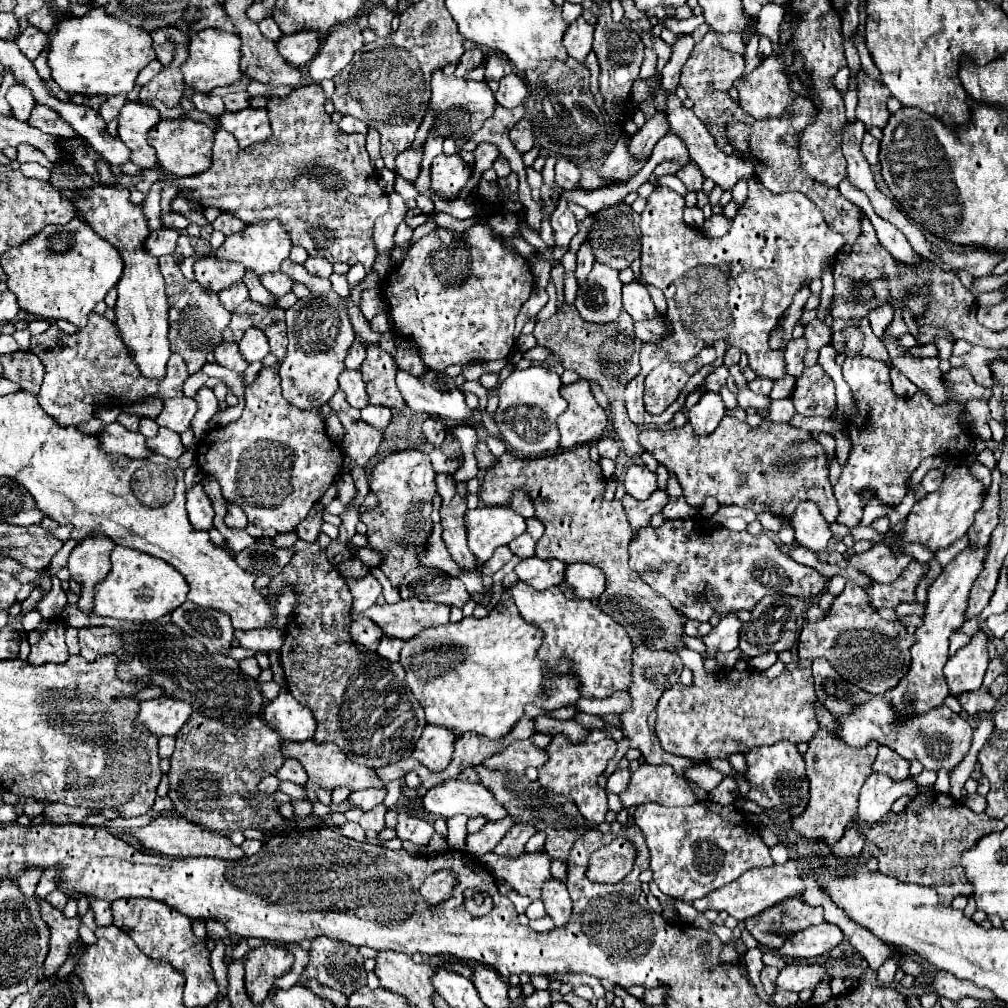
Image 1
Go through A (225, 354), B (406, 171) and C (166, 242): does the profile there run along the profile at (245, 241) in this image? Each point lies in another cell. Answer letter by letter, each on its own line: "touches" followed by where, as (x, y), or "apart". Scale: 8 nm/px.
A: apart
B: apart
C: apart

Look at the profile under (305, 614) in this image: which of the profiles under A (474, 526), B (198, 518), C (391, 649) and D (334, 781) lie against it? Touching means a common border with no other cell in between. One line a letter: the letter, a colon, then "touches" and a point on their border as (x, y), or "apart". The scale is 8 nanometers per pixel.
A: apart
B: apart
C: touches (385, 658)
D: touches (344, 753)

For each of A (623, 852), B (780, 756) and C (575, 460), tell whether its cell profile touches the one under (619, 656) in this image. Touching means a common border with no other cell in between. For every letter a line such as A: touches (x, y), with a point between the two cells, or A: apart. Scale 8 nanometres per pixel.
A: apart
B: apart
C: touches (617, 622)

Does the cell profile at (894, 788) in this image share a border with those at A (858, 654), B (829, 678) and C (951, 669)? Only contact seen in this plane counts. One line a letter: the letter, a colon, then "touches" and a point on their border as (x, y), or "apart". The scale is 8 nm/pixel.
A: apart
B: apart
C: apart

